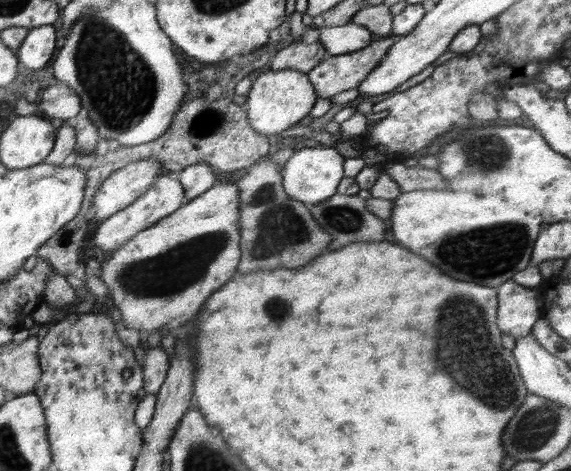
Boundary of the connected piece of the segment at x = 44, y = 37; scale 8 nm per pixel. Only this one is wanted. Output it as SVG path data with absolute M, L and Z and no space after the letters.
M43 25L32 28L27 39L17 48L22 67L31 70L41 70L41 67L45 67L55 53L57 47L55 41L57 41L55 27Z

